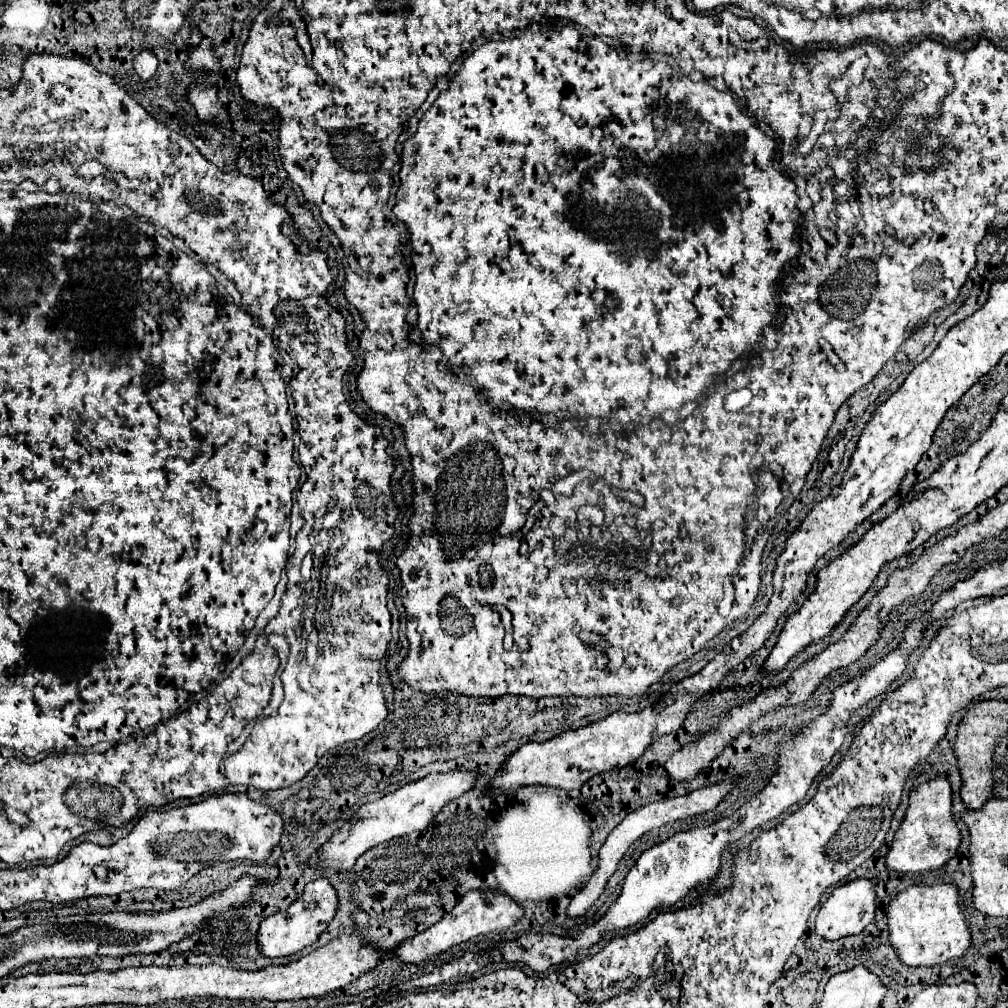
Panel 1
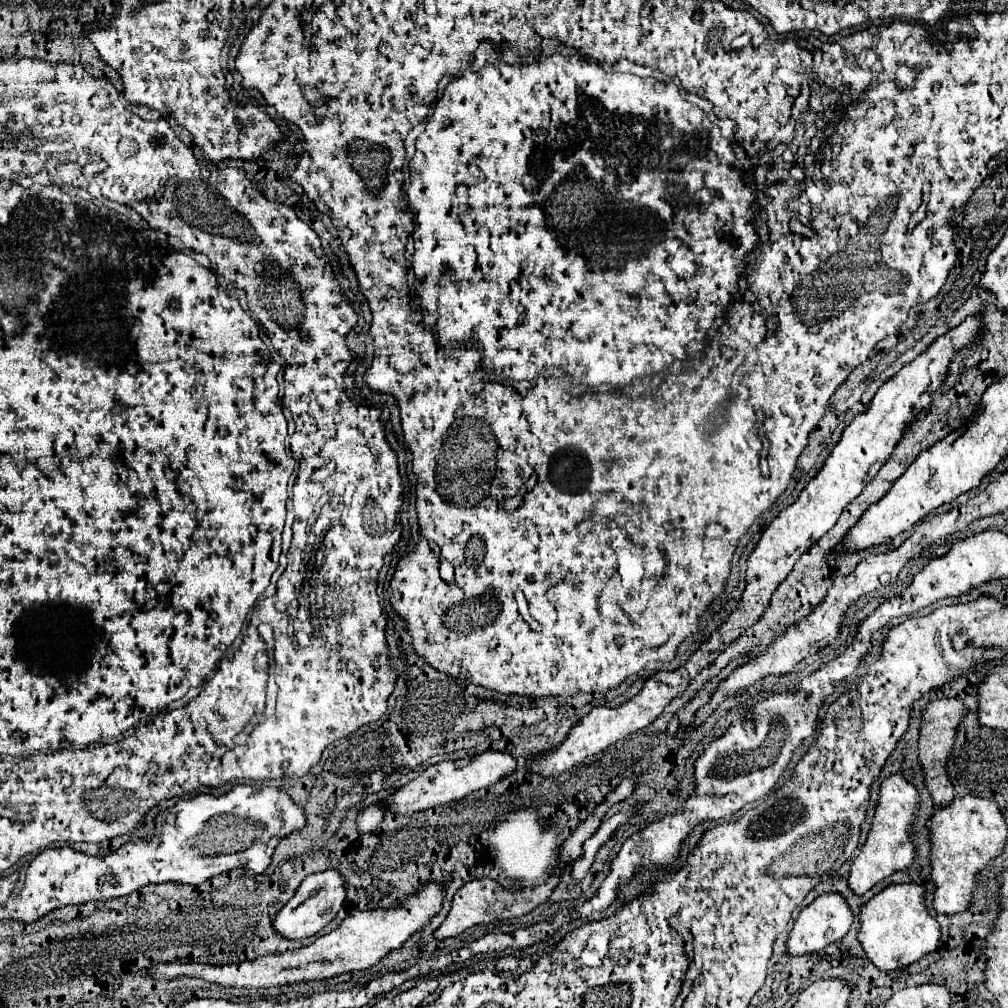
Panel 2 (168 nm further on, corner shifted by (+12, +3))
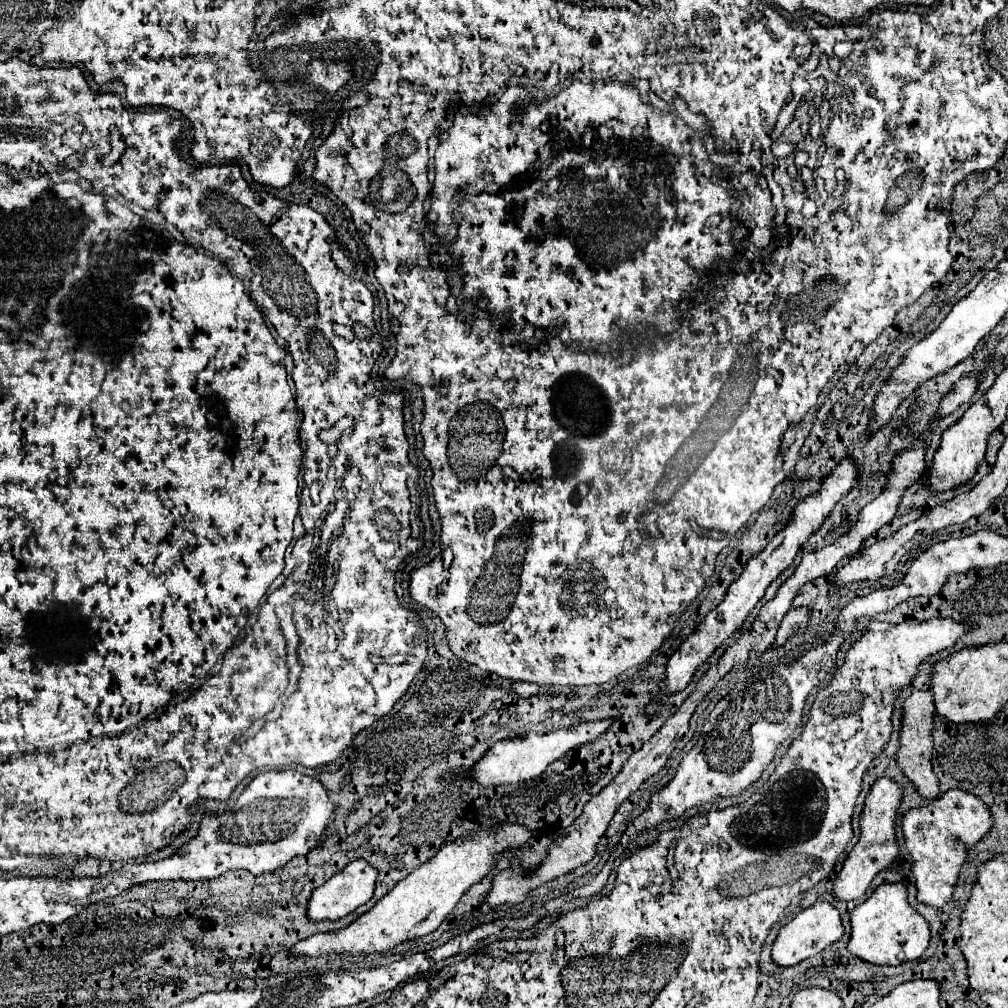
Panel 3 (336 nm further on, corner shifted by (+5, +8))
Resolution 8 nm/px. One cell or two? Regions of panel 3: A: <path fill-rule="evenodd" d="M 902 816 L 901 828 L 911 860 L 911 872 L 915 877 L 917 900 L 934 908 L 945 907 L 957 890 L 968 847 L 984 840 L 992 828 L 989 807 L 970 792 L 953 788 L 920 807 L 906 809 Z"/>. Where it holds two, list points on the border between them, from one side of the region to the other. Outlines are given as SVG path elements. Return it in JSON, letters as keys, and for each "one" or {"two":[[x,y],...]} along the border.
{"A":"one"}

